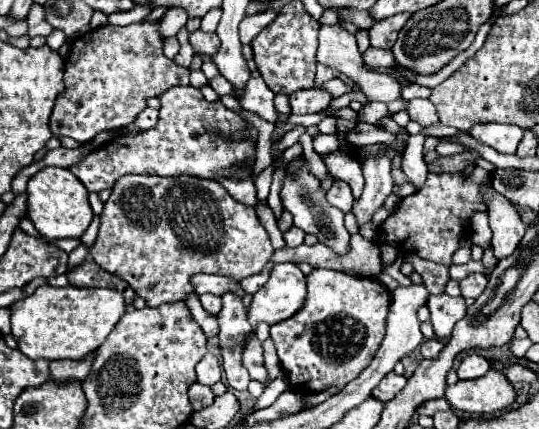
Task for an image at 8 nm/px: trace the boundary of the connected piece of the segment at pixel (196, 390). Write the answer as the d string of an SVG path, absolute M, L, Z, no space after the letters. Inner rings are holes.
M195 382L191 388L189 388L189 400L191 400L191 406L193 410L203 410L207 406L213 404L213 392L209 386L203 386L199 382Z

